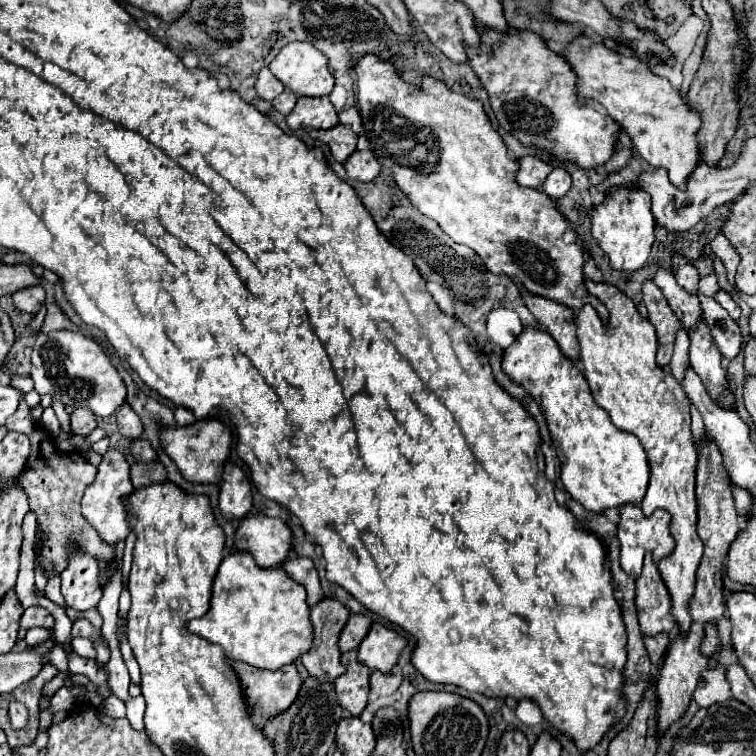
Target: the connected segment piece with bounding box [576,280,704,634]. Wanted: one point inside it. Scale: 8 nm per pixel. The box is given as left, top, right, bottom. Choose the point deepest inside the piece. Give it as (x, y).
(619, 360)

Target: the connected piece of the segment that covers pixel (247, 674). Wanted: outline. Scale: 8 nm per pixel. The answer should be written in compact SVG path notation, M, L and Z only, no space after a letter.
M232 662L232 666L238 672L258 728L262 728L272 714L286 710L296 700L296 690L302 682L296 664L282 666L280 670L260 670L240 662Z

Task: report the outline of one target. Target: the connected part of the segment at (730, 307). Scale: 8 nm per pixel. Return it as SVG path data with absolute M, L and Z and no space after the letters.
M718 290L716 294L714 294L714 300L734 318L734 320L738 320L738 316L740 316L740 306L732 300L732 296L728 294L728 292L724 292L724 290Z

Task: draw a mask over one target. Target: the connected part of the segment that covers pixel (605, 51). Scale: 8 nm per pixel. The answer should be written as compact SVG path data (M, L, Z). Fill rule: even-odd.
M580 36L574 38L574 42L568 44L568 50L562 54L570 66L578 74L578 86L580 86L580 98L592 98L600 102L608 114L628 132L628 136L634 142L636 152L652 166L652 168L664 168L668 172L668 178L674 186L680 190L686 190L688 176L698 168L700 164L700 142L698 142L698 130L700 130L700 114L688 106L688 100L680 94L680 90L674 90L666 78L656 76L646 62L636 58L634 54L622 54L616 50L610 50L604 42L596 42L596 38Z

